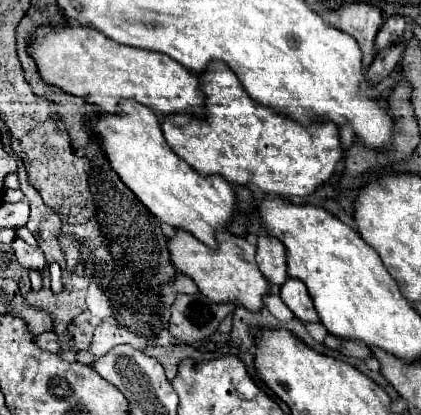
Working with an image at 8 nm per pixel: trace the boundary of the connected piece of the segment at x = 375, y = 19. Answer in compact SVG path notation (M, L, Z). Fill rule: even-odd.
M370 4L342 6L340 10L334 10L328 20L330 26L334 26L342 32L348 32L358 42L360 50L364 52L364 56L362 56L364 68L368 68L374 60L374 52L376 52L374 38L378 34L378 28L382 26L382 22L384 22L382 12Z

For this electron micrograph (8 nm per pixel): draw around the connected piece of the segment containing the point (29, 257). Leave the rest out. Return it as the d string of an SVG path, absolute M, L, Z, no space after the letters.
M16 238L16 240L12 242L12 248L14 248L14 252L16 252L18 262L20 262L24 268L28 268L28 270L32 270L32 268L42 270L42 268L44 268L46 260L44 260L44 254L42 254L42 250L40 250L38 246L34 248L34 246L26 244L22 238Z

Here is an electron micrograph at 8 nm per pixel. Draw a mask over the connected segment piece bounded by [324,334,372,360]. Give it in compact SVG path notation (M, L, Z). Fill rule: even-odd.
M326 336L324 344L332 350L338 350L344 356L350 358L360 358L360 360L368 360L372 356L370 348L366 348L366 344L358 344L358 340L336 340L336 336Z

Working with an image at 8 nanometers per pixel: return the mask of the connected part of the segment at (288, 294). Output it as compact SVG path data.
M288 278L284 282L284 286L280 288L280 296L300 322L304 322L304 324L318 322L318 312L312 304L312 298L310 298L304 282L300 282L296 278Z

